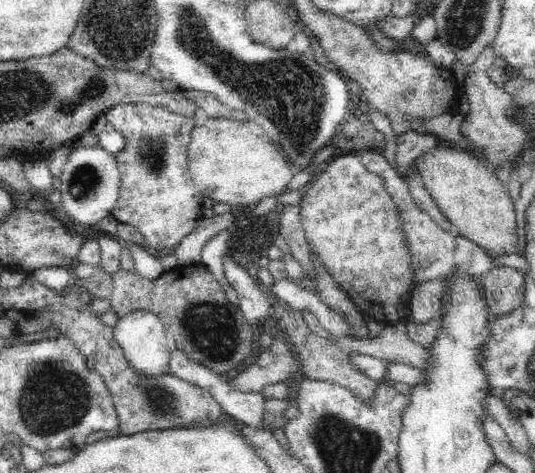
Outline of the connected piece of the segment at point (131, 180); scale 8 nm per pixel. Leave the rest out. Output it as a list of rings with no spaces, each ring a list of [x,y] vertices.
[[[147,104],[118,105],[104,113],[108,125],[125,139],[125,148],[116,155],[121,184],[113,218],[139,230],[149,250],[177,246],[203,219],[203,194],[193,183],[188,168],[193,118]]]

